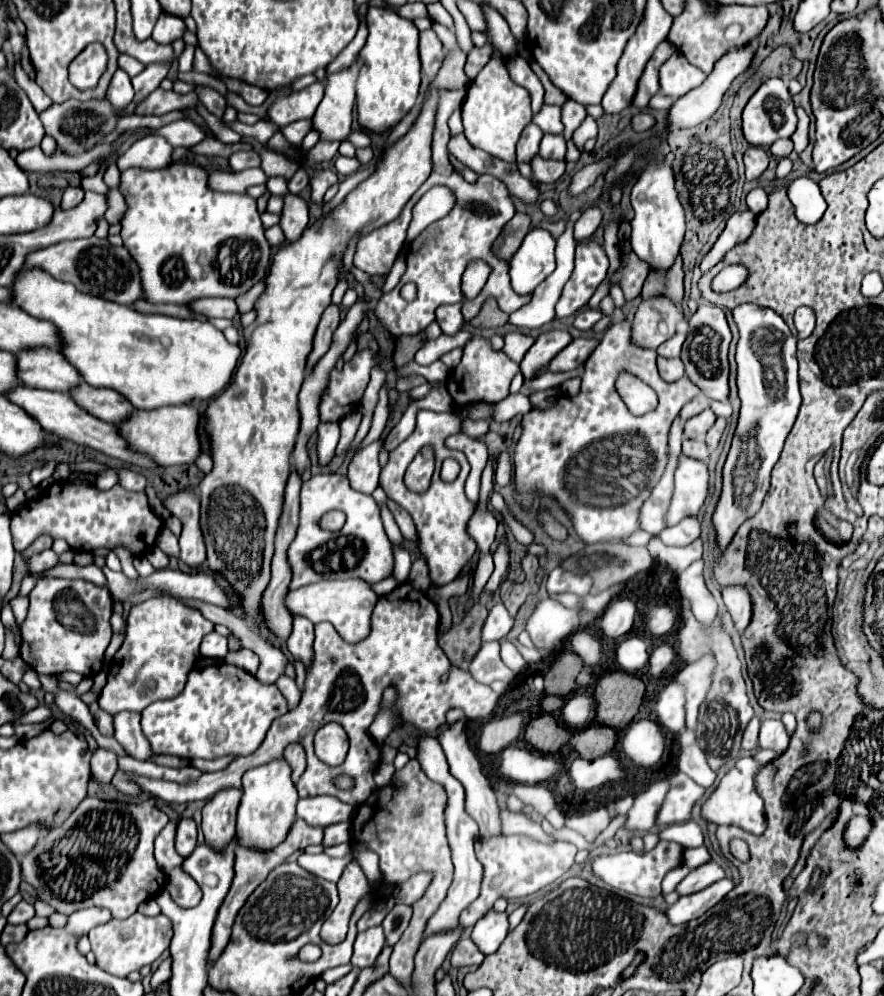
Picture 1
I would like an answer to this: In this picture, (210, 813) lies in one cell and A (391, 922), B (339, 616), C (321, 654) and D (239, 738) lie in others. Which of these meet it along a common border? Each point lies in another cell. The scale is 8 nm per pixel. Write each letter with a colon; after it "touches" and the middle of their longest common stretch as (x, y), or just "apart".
A: apart
B: apart
C: touches (223, 789)
D: apart

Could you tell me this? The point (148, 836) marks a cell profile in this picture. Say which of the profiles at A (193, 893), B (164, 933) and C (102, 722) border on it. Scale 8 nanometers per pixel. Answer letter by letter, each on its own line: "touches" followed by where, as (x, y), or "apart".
A: touches (164, 883)
B: touches (125, 917)
C: apart

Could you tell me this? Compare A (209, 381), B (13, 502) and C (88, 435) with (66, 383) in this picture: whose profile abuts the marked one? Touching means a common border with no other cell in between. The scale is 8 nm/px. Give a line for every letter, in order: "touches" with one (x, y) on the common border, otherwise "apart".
A: touches (71, 365)
B: apart
C: touches (41, 388)

